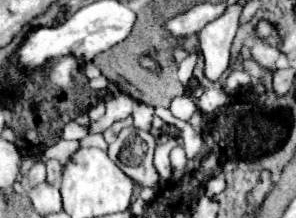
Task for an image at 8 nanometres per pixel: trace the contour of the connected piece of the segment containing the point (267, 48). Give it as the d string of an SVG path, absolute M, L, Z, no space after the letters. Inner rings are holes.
M260 21L256 27L256 33L262 37L260 43L252 47L252 57L270 71L276 71L276 61L280 57L280 39L274 31L274 27L268 21Z

